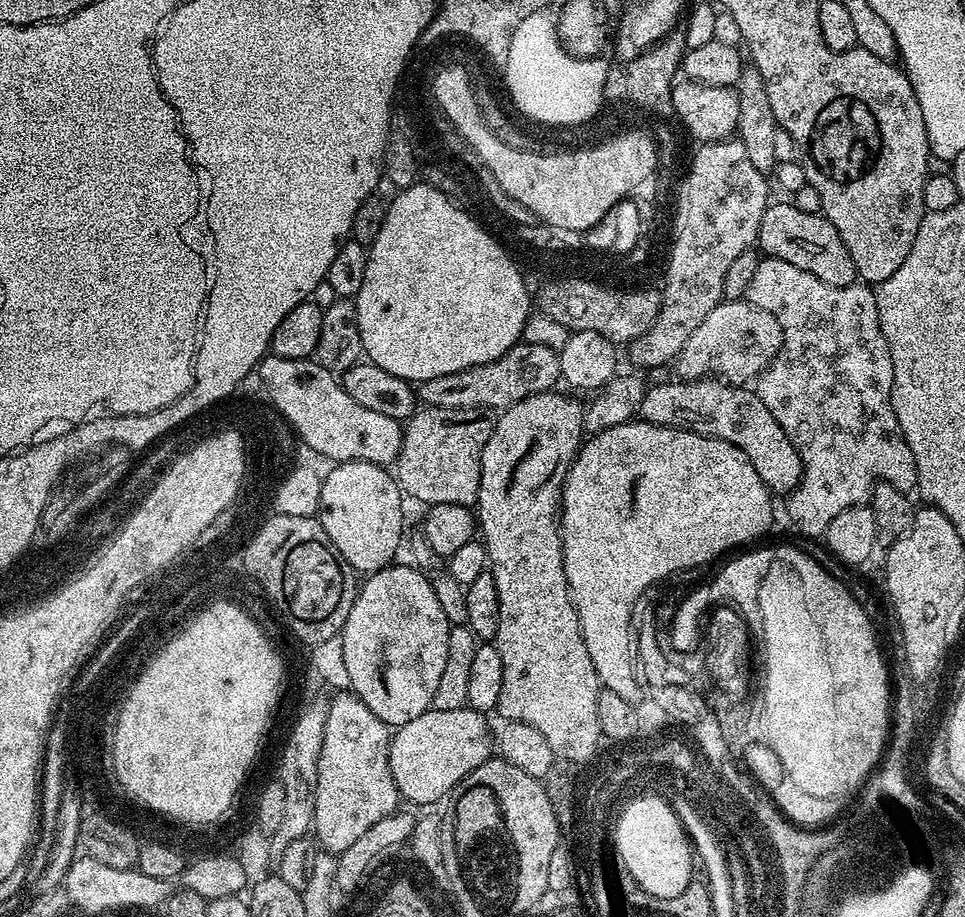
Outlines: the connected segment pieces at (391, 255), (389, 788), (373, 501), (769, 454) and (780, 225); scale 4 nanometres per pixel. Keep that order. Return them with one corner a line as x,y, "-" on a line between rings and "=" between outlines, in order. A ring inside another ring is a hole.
415,188
412,192
402,194
400,200
394,198
392,204
387,205
382,222
382,230
378,230
378,238
368,248
368,261
366,262
366,278
362,278
362,290
356,295
356,309
358,310
358,330
362,338
362,352
371,363
382,366
390,374
409,382
419,382
430,378
442,378
442,374
454,374
474,366
482,366
486,362
494,362
502,358
514,345
521,343
526,318
534,311
533,297
523,295
520,276
516,270
510,270
504,260
504,252
472,224
472,220
464,220
444,196
436,196
436,192
428,192
428,188
=
356,695
334,696
332,705
325,711
325,733
317,758
314,840
323,851
339,854
354,846
374,822
393,815
398,808
396,803
401,803
402,797
390,774
390,728
=
346,460
329,468
332,469
328,476
326,472
320,482
318,519
330,542
357,574
371,574
388,567
397,559
396,551
401,551
405,539
406,500
395,475
387,467
361,460
=
719,378
671,379
653,388
652,385
645,387
639,419
667,428
690,430
738,446
773,494
790,494
800,485
804,476
802,458
794,442
786,438
786,430
774,422
774,414
762,406
762,398
758,398
751,387
729,384
=
791,202
769,203
768,209
762,214
758,248
765,257
773,256
782,262
790,262
790,266
798,266
798,270
806,270
806,274
822,278
826,286
857,283
856,267
850,258
850,250
846,250
842,238
838,238
838,230
820,212
806,214
806,210
798,210

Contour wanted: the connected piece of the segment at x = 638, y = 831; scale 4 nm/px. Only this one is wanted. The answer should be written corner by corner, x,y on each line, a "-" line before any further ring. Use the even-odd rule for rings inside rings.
652,797
625,816
618,825
618,848
625,858
632,884
653,901
677,898
693,883
693,843
676,812
662,797

